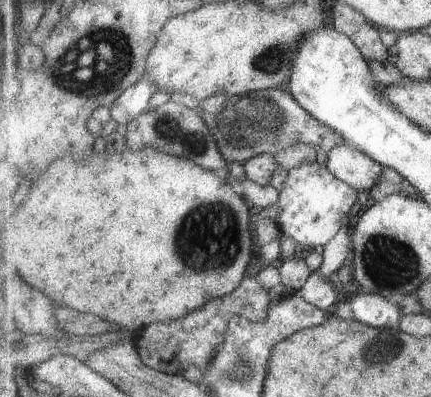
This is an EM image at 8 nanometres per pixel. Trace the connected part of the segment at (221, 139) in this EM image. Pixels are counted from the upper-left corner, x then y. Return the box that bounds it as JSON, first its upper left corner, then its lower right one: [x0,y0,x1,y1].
[198,87,347,165]

